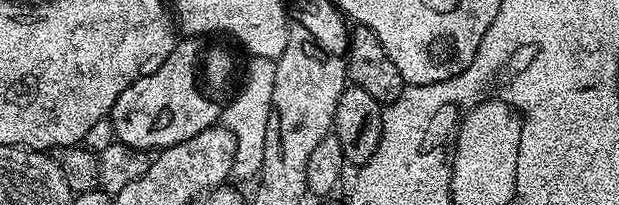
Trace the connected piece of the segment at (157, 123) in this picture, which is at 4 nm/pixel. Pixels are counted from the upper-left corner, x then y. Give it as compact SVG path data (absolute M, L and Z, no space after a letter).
M184 37L176 48L146 77L122 89L122 97L112 106L112 134L115 142L139 151L159 152L175 143L190 141L194 133L217 126L230 98L228 82L236 63L224 47L204 48L200 37Z

